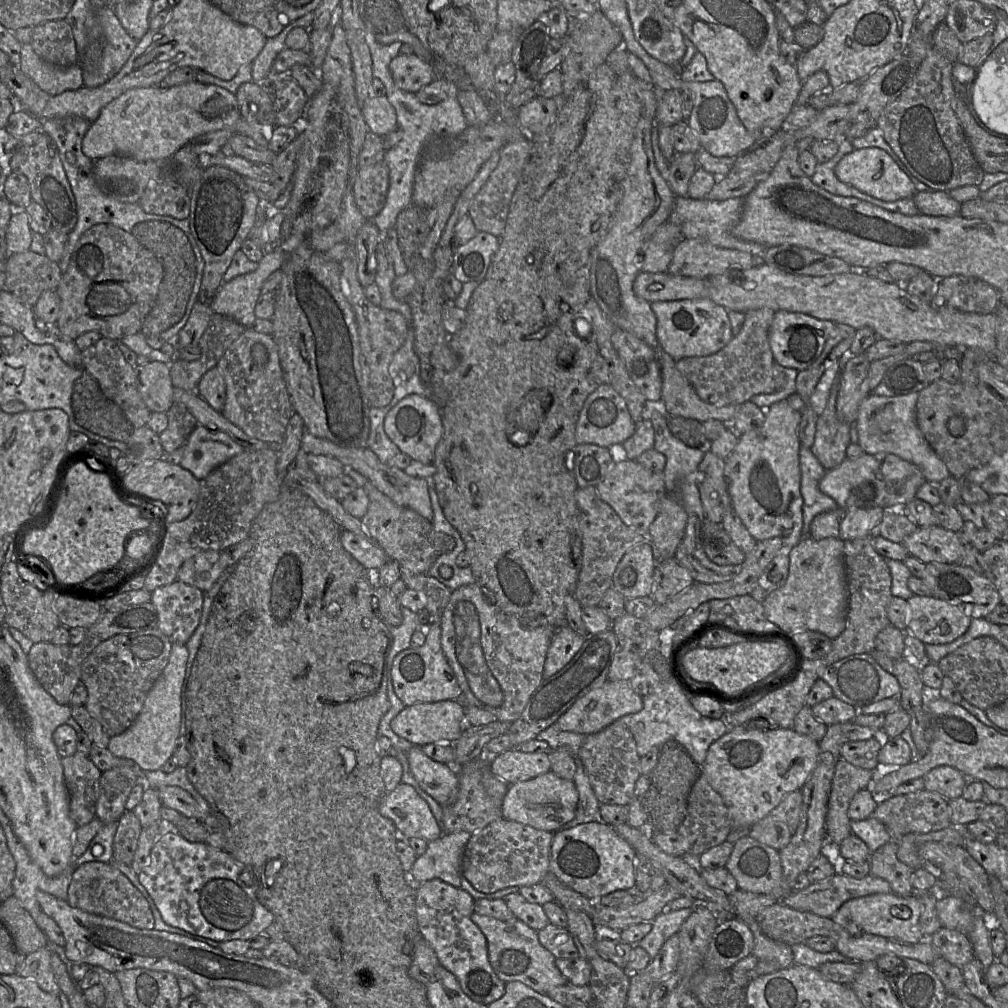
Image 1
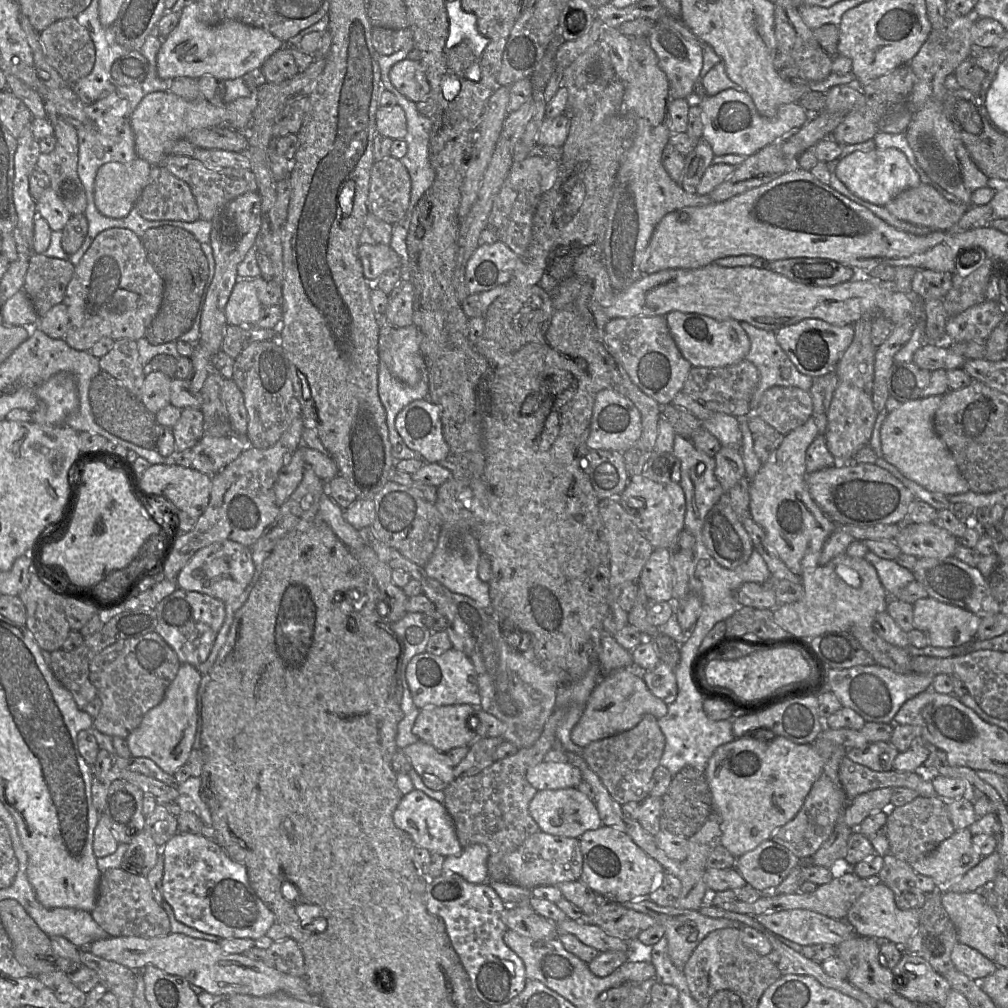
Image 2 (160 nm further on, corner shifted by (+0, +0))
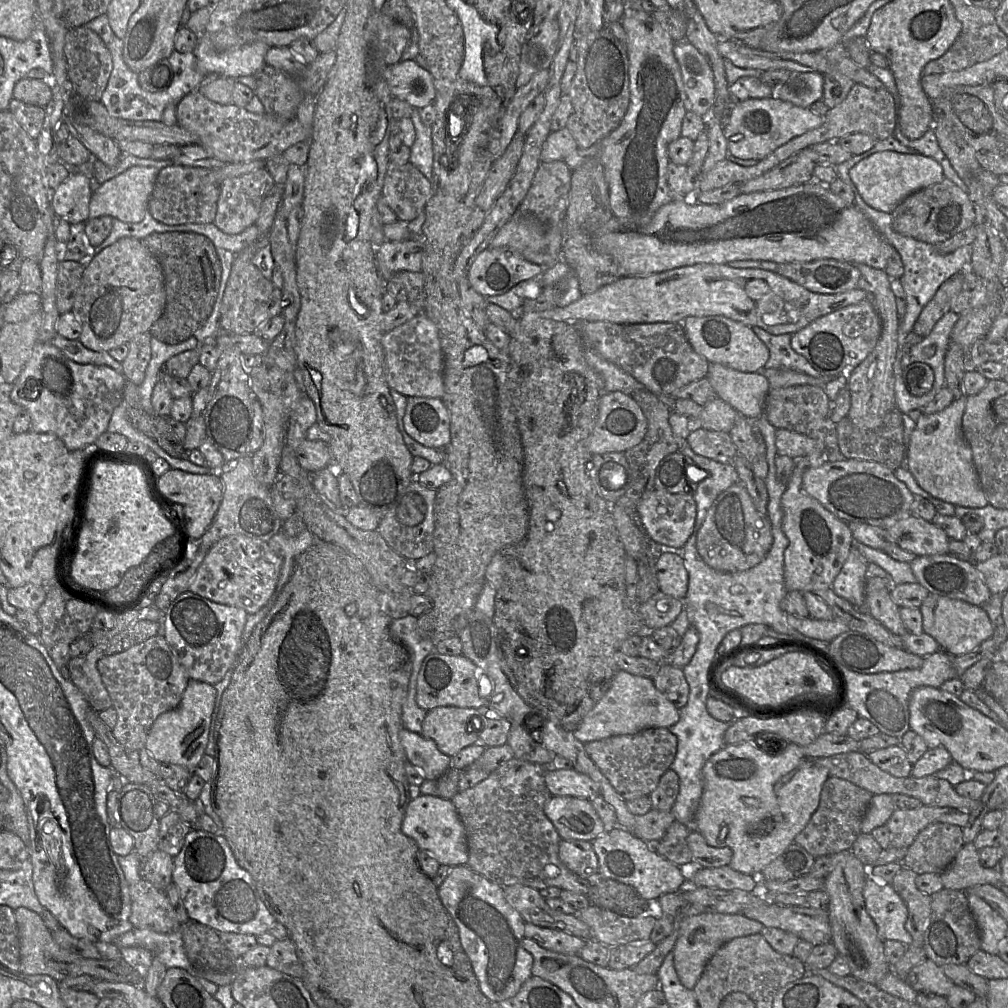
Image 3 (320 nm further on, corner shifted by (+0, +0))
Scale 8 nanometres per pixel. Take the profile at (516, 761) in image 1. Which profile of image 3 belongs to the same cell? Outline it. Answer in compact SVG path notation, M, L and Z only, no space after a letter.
M547 767L544 779L552 796L573 796L590 800L600 794L599 785L588 775L574 768L548 769Z

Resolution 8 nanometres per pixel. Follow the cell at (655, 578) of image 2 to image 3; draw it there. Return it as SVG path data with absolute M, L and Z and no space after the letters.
M659 547L659 555L656 560L656 577L659 591L677 599L684 599L688 588L688 572L681 556L676 553L662 551Z

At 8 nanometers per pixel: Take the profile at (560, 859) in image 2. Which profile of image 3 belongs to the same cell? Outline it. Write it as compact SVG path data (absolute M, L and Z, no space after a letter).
M562 839L559 844L559 859L582 878L598 877L599 862L591 841Z

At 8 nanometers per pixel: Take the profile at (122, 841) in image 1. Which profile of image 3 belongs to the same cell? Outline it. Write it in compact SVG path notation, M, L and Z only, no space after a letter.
M158 849L140 859L141 879L148 881L158 890L164 891L171 885L172 869L173 857Z

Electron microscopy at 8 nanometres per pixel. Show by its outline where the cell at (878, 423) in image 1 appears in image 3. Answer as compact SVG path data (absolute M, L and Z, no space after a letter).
M961 397L938 413L919 416L907 445L906 466L917 484L934 498L954 506L983 508L988 505L988 500L962 430L965 405L966 397Z

